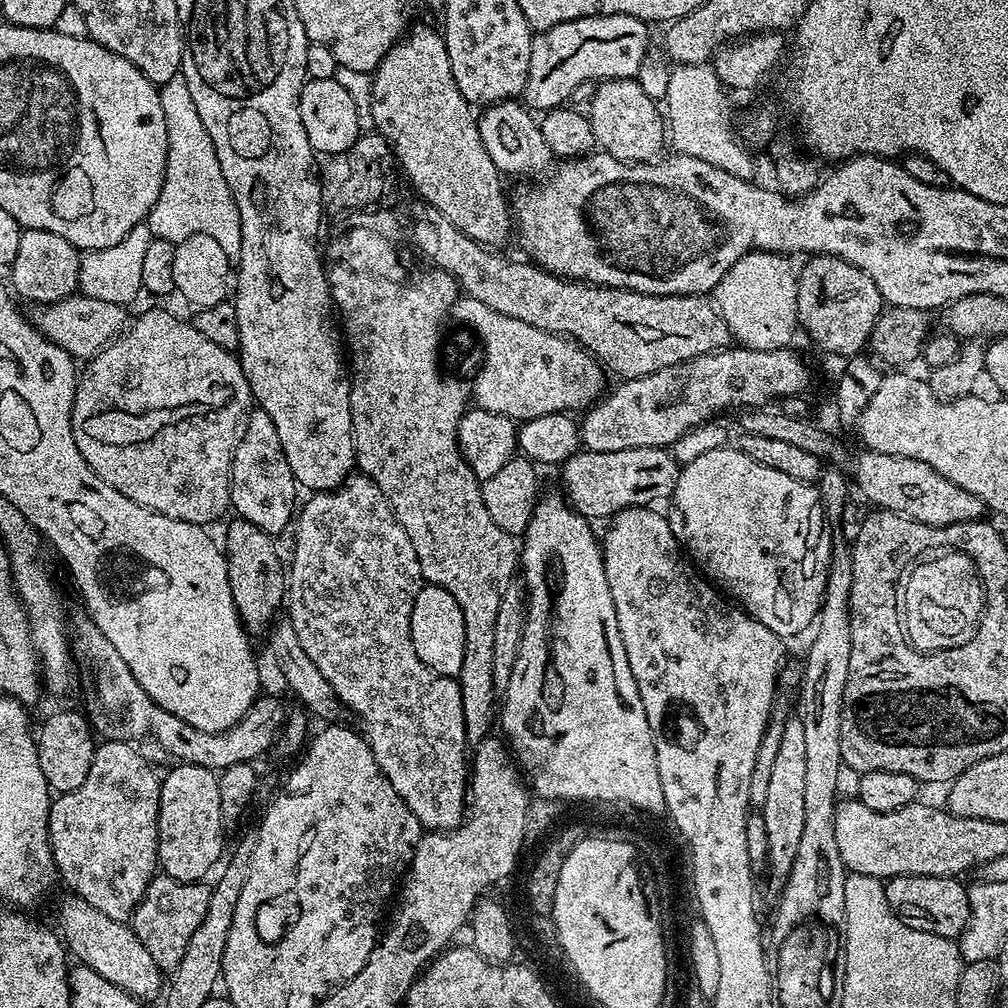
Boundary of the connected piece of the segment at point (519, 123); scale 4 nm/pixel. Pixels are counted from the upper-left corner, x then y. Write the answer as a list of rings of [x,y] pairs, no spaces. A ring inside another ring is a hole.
[[[508,99],[485,107],[479,113],[478,123],[482,134],[482,146],[486,146],[486,154],[490,154],[496,171],[501,174],[513,172],[516,176],[524,176],[527,172],[540,172],[544,167],[547,169],[553,163],[554,157],[550,146],[546,146],[546,138],[542,138],[537,117],[523,103],[518,103],[520,102],[515,99]]]

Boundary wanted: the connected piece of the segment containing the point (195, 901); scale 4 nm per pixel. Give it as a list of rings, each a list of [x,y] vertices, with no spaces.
[[[163,874],[153,876],[148,883],[143,900],[132,911],[130,927],[138,942],[146,946],[150,958],[154,958],[154,962],[162,970],[173,970],[179,966],[194,930],[201,925],[206,915],[211,892],[207,883],[187,884]]]

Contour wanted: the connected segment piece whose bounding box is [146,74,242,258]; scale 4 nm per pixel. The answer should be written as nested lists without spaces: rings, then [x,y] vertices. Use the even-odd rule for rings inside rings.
[[[182,74],[170,78],[170,82],[159,85],[162,114],[166,116],[168,131],[168,157],[164,171],[164,185],[158,194],[158,202],[148,212],[146,221],[153,237],[169,240],[177,245],[194,234],[208,234],[222,246],[228,257],[240,255],[242,230],[238,206],[222,178],[222,166],[218,166],[218,154],[202,118],[198,118],[198,106],[190,98],[190,86]]]

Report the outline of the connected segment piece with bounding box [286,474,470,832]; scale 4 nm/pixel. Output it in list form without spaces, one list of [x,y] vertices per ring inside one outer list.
[[[353,475],[337,489],[330,492],[318,492],[307,498],[309,500],[305,504],[303,501],[294,520],[296,545],[292,548],[290,579],[286,584],[286,612],[291,619],[294,631],[298,633],[298,642],[302,642],[302,650],[306,650],[306,654],[310,654],[310,662],[314,662],[314,666],[318,666],[318,670],[322,672],[322,678],[326,678],[326,682],[330,682],[341,705],[347,711],[349,708],[361,720],[358,728],[374,754],[374,762],[378,762],[382,774],[388,779],[390,786],[394,786],[398,798],[402,798],[406,802],[406,806],[410,806],[410,814],[414,814],[414,818],[418,818],[421,829],[438,832],[455,830],[466,819],[466,801],[470,796],[470,760],[466,754],[464,757],[464,751],[469,751],[470,745],[466,738],[466,722],[462,714],[462,694],[459,683],[451,676],[439,676],[420,661],[418,654],[414,654],[414,642],[410,638],[410,614],[414,606],[414,598],[418,598],[422,587],[418,554],[414,554],[414,546],[410,542],[406,530],[402,530],[402,526],[396,521],[390,502],[368,476]]]

